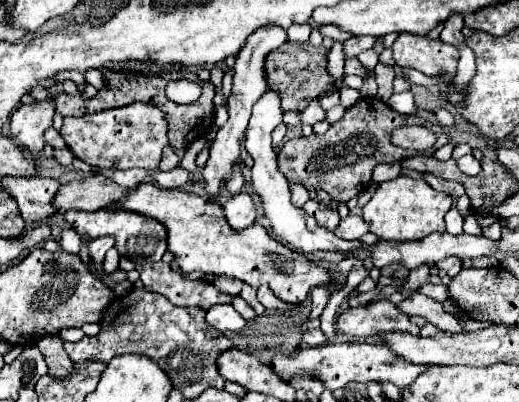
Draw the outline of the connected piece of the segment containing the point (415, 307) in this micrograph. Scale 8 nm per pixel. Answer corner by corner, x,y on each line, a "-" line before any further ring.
415,293
407,299
403,299
401,303
395,305
401,313
407,313
407,315
419,315
419,317
425,317
429,323
437,325
441,331
451,331
451,333
459,333
463,331
457,317
455,315
449,315
443,305
435,299
429,299
427,295
421,295
421,293

